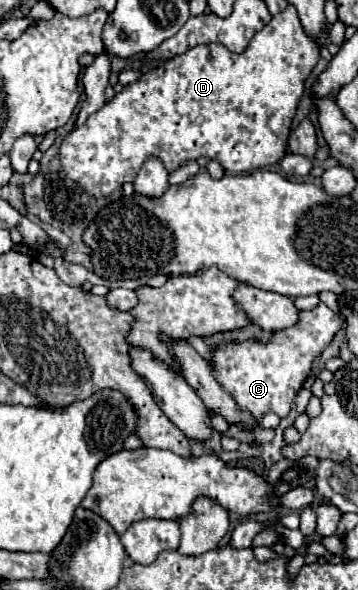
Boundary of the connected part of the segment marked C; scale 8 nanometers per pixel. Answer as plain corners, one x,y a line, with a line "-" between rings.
318,304
314,310
302,312
300,322
292,328
294,336
286,336
288,330
280,330
268,344
258,344
252,340
216,348
212,372
222,388
234,396
238,406
252,412
254,418
260,420
266,412
274,412
284,418
288,416
292,402
302,388
304,376
310,372
312,360
332,342
340,328
342,318
326,304

